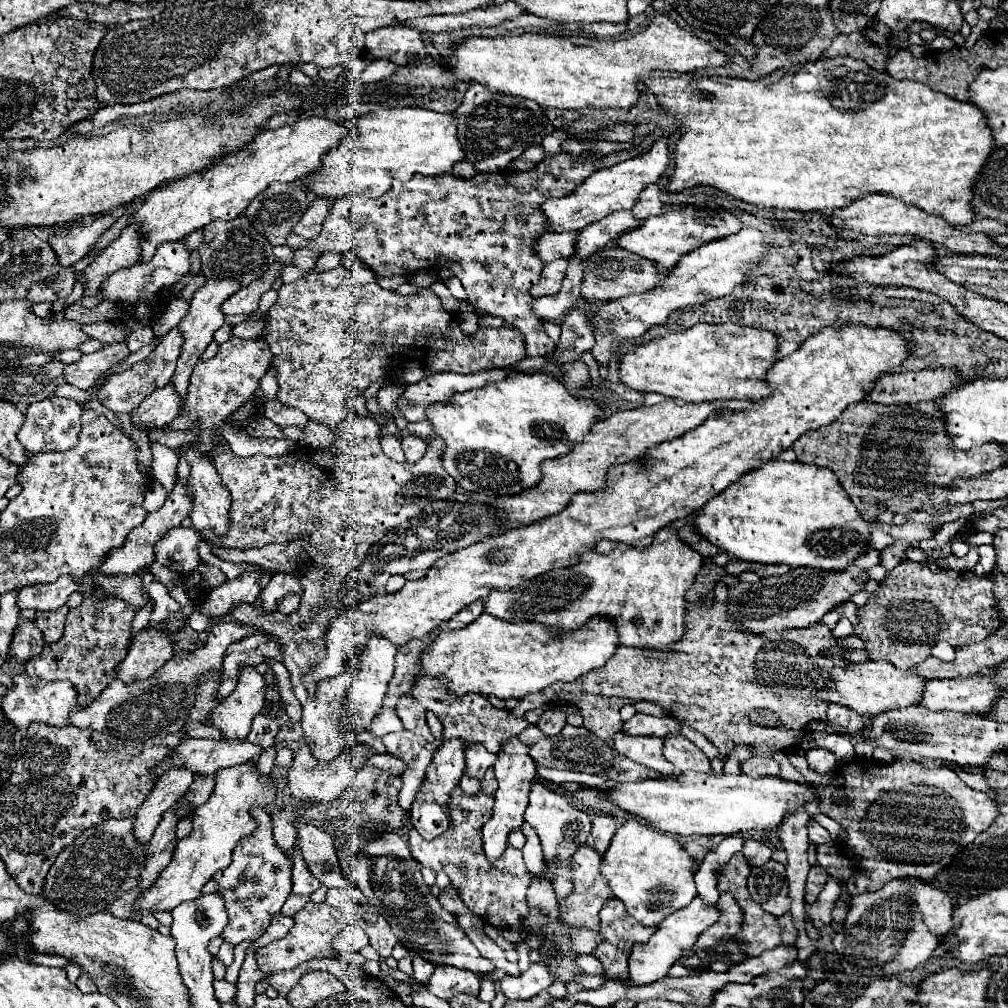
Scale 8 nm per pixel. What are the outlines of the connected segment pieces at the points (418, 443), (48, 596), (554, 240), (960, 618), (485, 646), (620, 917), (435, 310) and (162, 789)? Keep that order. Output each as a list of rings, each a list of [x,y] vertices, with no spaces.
[[[406,435],[406,437],[402,437],[402,451],[404,451],[408,463],[416,463],[426,451],[426,441],[416,435]]]
[[[60,577],[54,583],[26,585],[18,589],[18,609],[36,609],[36,611],[54,611],[66,603],[70,593],[80,591],[76,583],[68,577]]]
[[[570,231],[568,235],[544,233],[536,239],[534,251],[542,263],[552,263],[554,259],[570,259],[574,255],[576,239],[578,239],[576,231]]]
[[[902,559],[870,595],[864,607],[858,607],[858,625],[854,635],[864,641],[870,659],[886,659],[894,667],[912,669],[930,657],[930,649],[938,641],[950,643],[954,649],[980,643],[992,635],[1004,619],[1000,619],[988,575],[978,577],[968,569],[940,569],[932,573],[928,565]]]
[[[480,615],[468,627],[456,631],[440,631],[420,657],[420,677],[444,677],[448,691],[456,697],[476,693],[482,697],[494,695],[498,699],[522,699],[528,693],[566,681],[572,683],[578,675],[604,667],[616,651],[616,627],[608,619],[594,619],[580,631],[570,631],[554,637],[538,623],[508,623],[492,615]]]
[[[618,899],[606,901],[600,911],[600,933],[604,941],[594,949],[594,955],[604,965],[604,979],[616,981],[628,977],[628,955],[632,953],[632,943],[650,939],[654,927],[644,927],[636,923]]]
[[[344,265],[332,271],[308,271],[302,279],[284,283],[278,289],[278,301],[264,315],[264,323],[264,339],[272,351],[272,367],[278,371],[278,401],[286,407],[300,409],[308,419],[330,429],[350,413],[346,409],[348,395],[362,393],[372,381],[380,379],[382,373],[388,373],[392,359],[416,359],[424,367],[424,375],[434,375],[438,371],[476,373],[484,369],[506,369],[526,357],[524,339],[514,327],[480,327],[468,337],[430,287],[402,297],[394,291],[384,291],[378,283],[350,285],[350,273]]]
[[[184,769],[168,771],[164,773],[164,777],[158,779],[154,789],[150,791],[150,795],[144,799],[144,803],[138,807],[134,815],[134,837],[138,843],[146,845],[150,841],[162,815],[172,807],[172,801],[176,803],[176,799],[188,791],[192,781],[194,773]]]

